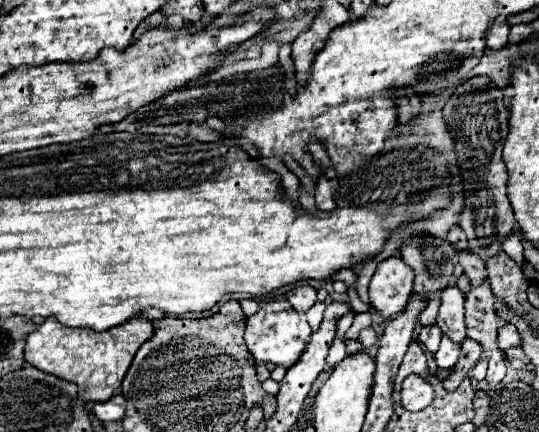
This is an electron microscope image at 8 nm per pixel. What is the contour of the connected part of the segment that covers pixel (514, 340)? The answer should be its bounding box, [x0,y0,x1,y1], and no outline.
[498,323,520,351]

